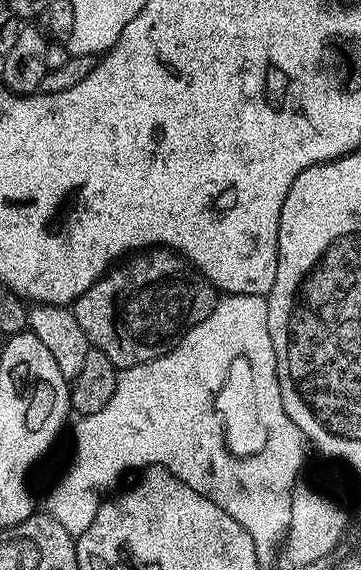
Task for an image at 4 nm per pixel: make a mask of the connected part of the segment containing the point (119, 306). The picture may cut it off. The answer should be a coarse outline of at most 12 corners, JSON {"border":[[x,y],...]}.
{"border":[[176,250],[128,255],[71,309],[129,370],[173,349],[218,297]]}

